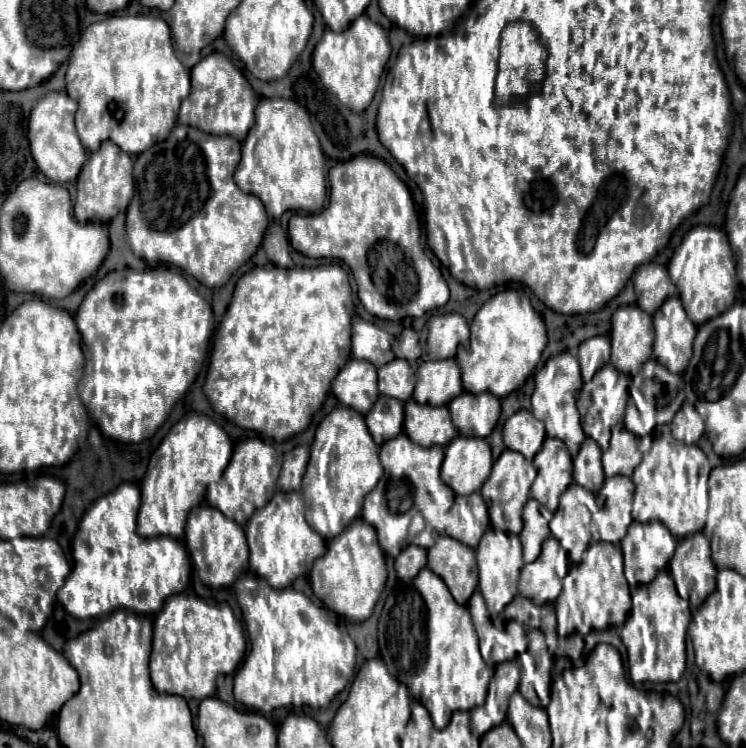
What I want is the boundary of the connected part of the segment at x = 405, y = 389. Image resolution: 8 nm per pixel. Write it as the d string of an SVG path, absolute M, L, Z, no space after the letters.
M394 359L378 369L378 389L382 395L408 401L412 397L416 375L406 359Z

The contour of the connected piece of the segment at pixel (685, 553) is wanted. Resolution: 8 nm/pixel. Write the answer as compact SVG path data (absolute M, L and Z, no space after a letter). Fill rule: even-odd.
M702 533L688 535L678 543L674 559L670 561L670 575L674 577L680 597L690 601L692 611L714 591L716 573L710 559L710 541Z

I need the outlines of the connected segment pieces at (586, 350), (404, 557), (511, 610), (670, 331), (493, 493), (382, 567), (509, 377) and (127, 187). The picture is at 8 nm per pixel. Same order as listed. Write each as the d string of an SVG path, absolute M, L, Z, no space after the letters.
M598 335L598 337L586 339L580 345L578 361L580 361L584 383L588 383L592 379L592 375L610 361L610 356L610 337L606 337L606 335Z
M408 545L394 561L396 573L402 581L412 581L420 573L420 569L426 567L426 561L428 561L428 551L424 547Z
M516 597L506 609L504 609L504 617L506 619L514 619L514 621L520 621L520 623L528 623L530 619L530 609L532 609L532 603L526 599L526 597Z
M670 297L652 316L656 329L654 357L670 373L682 373L693 355L697 326L688 319L678 297Z
M504 449L504 453L494 463L490 477L486 479L486 483L480 489L482 499L488 505L490 523L494 529L508 531L508 533L522 531L522 507L530 497L530 488L536 476L537 471L532 461L528 461L523 455L518 455L518 451Z
M356 519L350 527L346 527L338 537L334 537L328 543L326 555L322 555L310 573L310 583L314 595L334 613L340 617L346 617L350 621L366 621L374 605L384 589L388 571L384 561L384 551L378 545L378 539L374 535L374 529L362 521Z
M506 289L506 291L496 293L480 307L474 321L470 323L470 343L466 347L464 345L458 347L456 361L462 367L464 391L474 391L474 393L490 391L492 395L498 395L500 399L510 395L512 391L520 389L526 383L526 379L532 375L532 371L540 363L540 357L542 357L542 351L546 345L548 345L546 325L544 325L542 317L534 311L528 295L524 295L518 289Z
M104 141L102 147L90 153L78 175L78 193L74 215L80 223L84 221L110 221L120 211L124 211L134 195L134 177L132 177L132 157L126 155L112 141Z

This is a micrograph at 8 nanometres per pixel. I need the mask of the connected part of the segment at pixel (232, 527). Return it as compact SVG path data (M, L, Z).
M200 505L190 511L186 525L186 547L192 555L200 579L214 589L230 587L228 583L236 581L248 569L248 543L244 529L210 505Z

